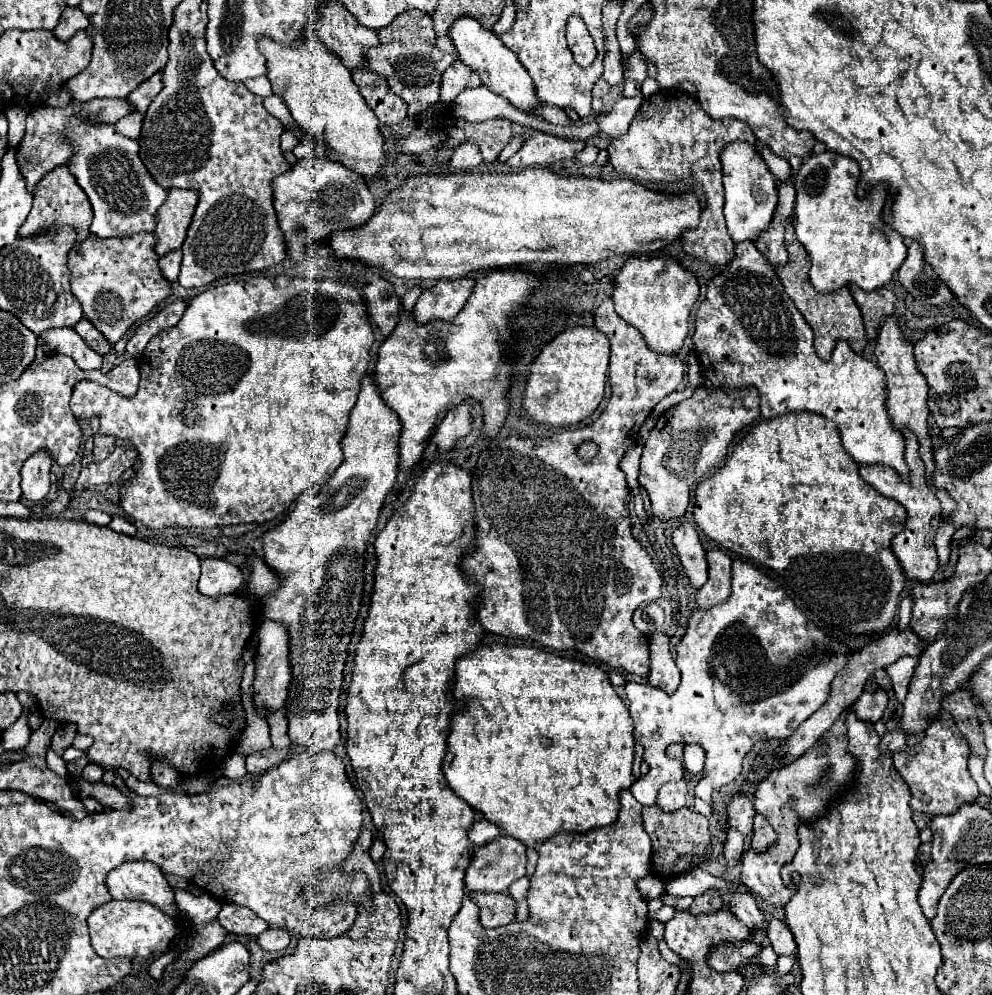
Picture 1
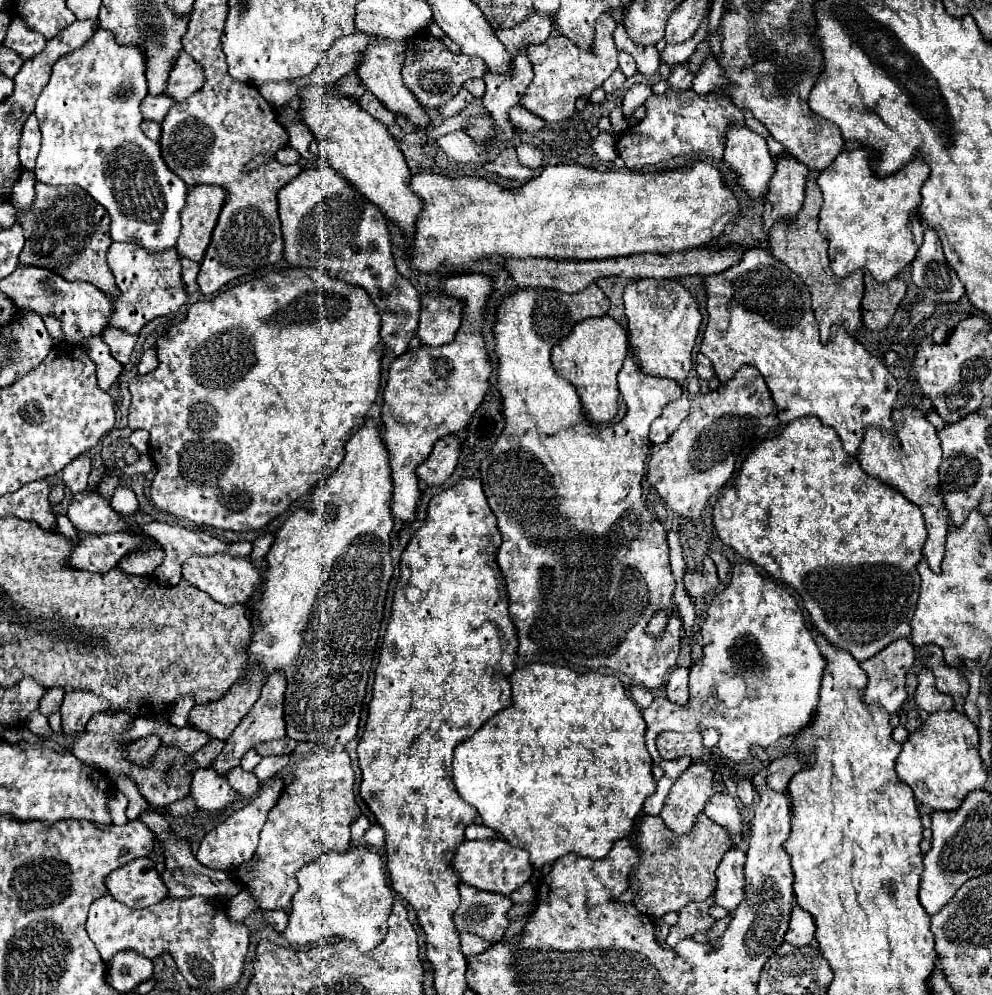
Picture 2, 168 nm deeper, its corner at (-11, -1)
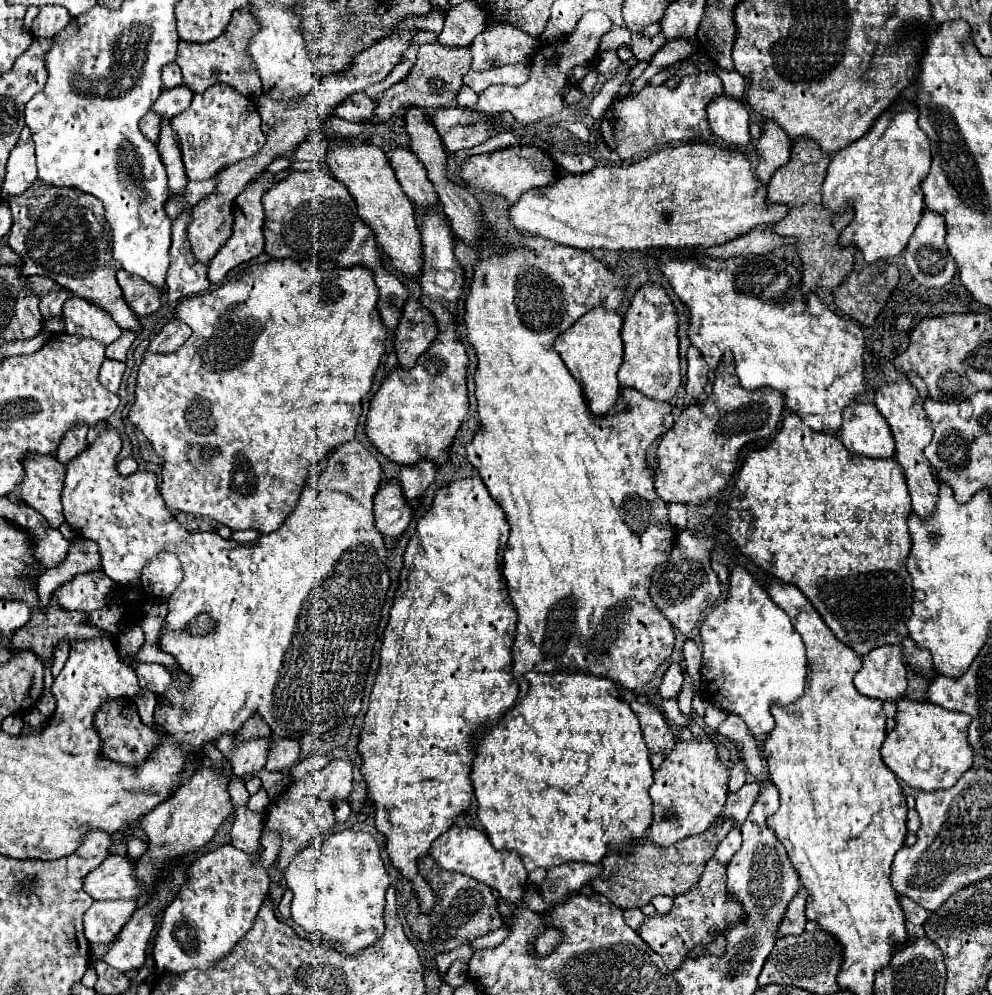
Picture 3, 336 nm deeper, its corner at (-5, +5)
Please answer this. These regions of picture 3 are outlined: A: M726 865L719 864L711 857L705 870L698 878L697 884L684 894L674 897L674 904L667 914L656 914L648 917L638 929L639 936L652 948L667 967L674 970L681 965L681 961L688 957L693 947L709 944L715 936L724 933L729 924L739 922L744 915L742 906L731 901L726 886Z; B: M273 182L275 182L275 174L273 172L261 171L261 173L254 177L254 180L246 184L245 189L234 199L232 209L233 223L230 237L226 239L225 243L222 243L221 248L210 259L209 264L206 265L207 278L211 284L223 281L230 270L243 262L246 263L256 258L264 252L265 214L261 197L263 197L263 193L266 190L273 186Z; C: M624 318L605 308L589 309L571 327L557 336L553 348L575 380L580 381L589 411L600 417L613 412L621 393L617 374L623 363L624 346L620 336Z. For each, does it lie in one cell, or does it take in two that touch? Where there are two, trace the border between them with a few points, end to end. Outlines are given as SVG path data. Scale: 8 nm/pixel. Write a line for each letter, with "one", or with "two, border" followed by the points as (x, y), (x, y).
A: one
B: one
C: one

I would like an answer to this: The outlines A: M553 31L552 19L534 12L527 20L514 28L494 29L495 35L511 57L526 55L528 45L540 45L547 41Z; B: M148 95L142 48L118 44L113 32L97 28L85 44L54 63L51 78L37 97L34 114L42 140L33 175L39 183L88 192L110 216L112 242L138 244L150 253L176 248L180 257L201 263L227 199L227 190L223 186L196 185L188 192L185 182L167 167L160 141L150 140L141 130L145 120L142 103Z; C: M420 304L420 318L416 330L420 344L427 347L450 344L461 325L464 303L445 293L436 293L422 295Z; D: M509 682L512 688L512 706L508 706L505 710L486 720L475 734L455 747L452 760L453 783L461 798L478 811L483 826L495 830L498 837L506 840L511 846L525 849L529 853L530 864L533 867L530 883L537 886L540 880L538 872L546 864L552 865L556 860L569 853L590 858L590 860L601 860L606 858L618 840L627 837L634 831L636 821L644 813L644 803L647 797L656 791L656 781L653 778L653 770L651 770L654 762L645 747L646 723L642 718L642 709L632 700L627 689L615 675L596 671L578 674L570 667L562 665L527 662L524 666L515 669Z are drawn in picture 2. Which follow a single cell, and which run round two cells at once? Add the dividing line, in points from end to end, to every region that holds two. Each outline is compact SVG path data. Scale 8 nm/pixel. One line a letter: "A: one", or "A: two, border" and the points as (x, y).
A: one
B: two, border (188, 192), (179, 215), (180, 229), (175, 244), (176, 247)
C: one
D: one

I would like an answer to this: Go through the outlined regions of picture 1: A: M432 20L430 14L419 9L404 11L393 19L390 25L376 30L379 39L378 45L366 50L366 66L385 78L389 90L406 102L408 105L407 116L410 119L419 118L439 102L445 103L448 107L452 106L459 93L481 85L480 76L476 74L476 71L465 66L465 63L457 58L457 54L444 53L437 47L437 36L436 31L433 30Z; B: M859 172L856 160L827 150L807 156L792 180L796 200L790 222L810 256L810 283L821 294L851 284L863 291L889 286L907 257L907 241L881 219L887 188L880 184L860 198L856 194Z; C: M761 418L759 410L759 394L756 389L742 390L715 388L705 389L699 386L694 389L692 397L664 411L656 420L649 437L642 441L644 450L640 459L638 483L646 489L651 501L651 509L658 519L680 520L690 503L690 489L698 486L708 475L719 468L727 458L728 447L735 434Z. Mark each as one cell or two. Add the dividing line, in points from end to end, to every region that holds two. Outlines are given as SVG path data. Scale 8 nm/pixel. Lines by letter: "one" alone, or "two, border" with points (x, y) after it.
A: two, border (456, 57), (441, 74), (438, 89), (439, 101)
B: one
C: one

